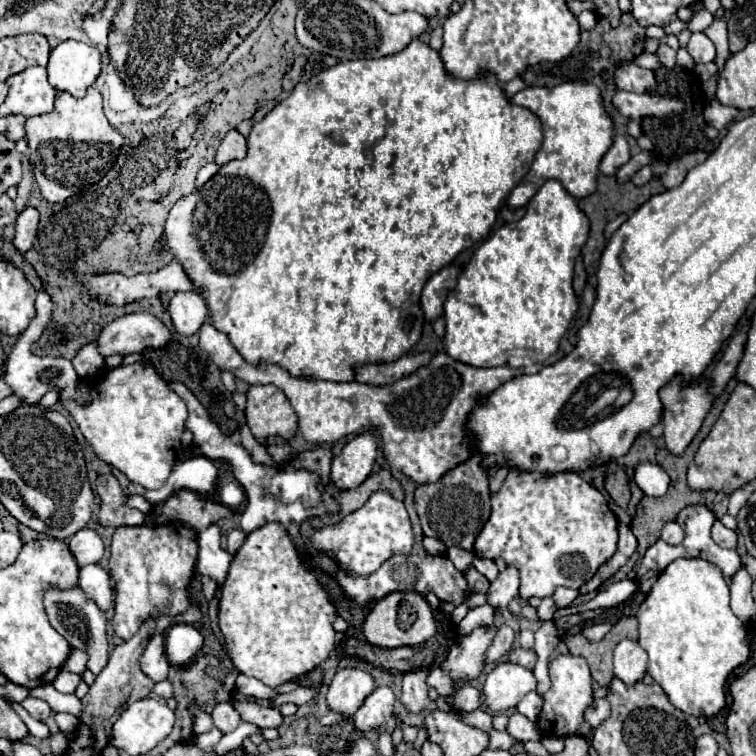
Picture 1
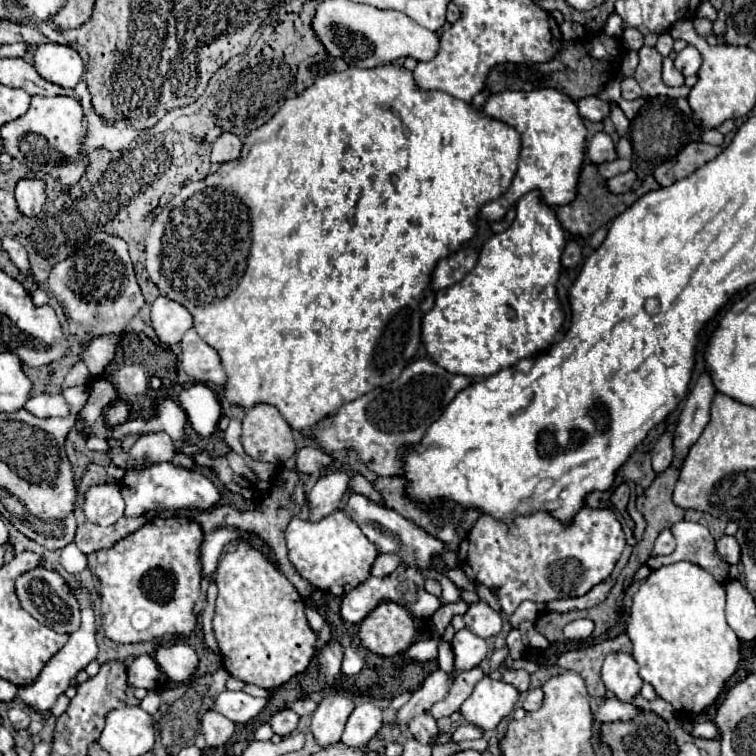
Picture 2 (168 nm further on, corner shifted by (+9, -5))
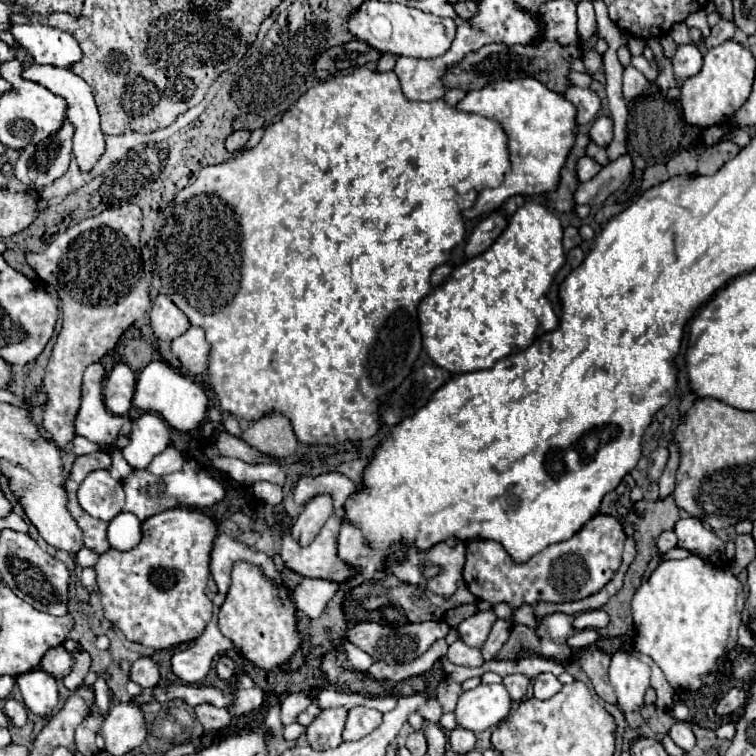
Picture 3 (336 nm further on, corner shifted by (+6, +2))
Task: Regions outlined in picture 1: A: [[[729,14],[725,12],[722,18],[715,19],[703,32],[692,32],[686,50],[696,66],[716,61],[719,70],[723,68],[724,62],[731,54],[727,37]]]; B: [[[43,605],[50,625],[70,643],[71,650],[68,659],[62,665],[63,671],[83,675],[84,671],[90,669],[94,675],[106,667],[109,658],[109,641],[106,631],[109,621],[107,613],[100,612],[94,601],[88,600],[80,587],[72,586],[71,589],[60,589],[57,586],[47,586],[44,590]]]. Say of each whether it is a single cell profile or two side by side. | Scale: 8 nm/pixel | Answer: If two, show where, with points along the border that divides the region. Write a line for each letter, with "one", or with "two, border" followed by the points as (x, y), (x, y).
A: two, border (702, 32), (714, 45), (716, 51), (715, 60)
B: two, border (71, 648), (81, 648), (85, 652), (87, 655), (87, 667)

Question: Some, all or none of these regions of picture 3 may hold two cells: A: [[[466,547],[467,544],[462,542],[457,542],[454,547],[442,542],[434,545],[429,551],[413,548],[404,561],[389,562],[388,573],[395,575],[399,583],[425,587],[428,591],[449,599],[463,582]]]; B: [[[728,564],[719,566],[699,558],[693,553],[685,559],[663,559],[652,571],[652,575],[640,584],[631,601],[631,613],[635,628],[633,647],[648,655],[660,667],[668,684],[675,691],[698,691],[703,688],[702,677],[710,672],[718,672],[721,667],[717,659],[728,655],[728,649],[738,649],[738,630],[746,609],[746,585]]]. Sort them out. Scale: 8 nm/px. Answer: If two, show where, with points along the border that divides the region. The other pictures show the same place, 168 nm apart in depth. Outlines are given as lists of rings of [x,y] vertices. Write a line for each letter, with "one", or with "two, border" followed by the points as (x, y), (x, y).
A: one
B: one

